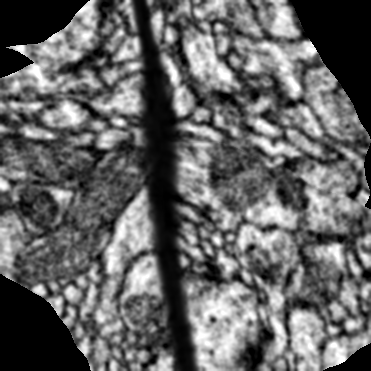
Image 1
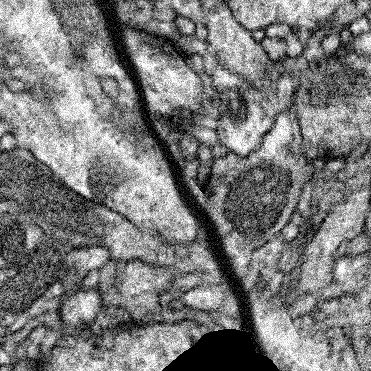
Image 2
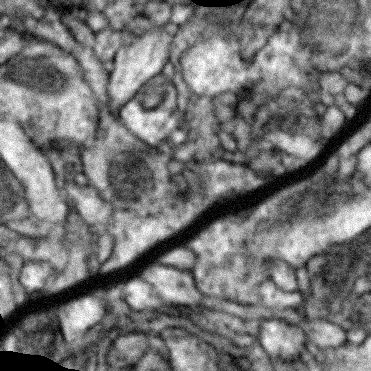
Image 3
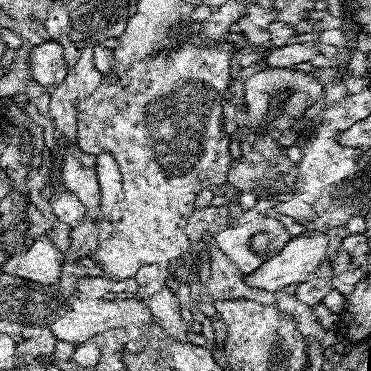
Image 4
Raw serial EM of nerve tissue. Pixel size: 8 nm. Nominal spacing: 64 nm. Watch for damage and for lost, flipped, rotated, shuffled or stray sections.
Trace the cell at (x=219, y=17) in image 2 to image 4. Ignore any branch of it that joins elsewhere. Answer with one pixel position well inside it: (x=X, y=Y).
(x=299, y=258)

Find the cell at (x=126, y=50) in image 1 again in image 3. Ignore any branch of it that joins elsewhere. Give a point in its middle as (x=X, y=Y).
(x=141, y=296)

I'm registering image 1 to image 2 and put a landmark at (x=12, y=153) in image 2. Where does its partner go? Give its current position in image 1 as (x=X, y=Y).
(x=81, y=269)

